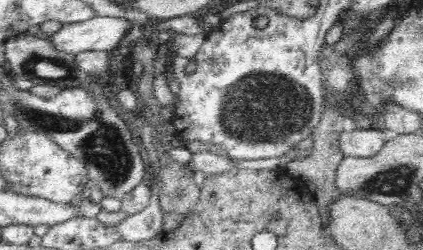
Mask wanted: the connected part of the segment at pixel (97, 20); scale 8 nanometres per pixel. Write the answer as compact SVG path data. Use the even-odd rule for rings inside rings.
M93 17L83 23L73 23L64 25L57 33L49 36L57 48L61 52L81 53L85 51L115 51L119 47L119 43L125 39L125 35L129 33L133 25L128 19L119 17Z

